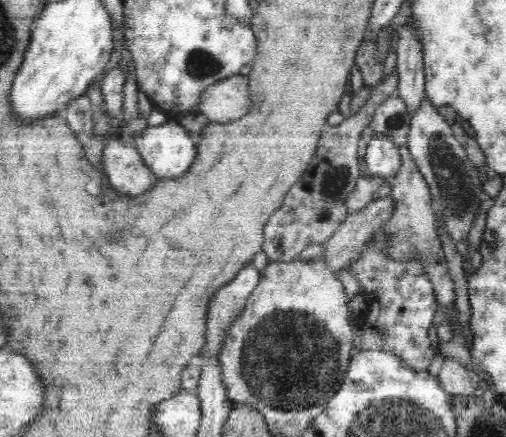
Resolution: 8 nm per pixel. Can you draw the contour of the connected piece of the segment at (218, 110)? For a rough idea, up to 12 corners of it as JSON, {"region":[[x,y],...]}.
{"region":[[242,74],[202,91],[199,111],[212,123],[230,123],[252,106]]}

